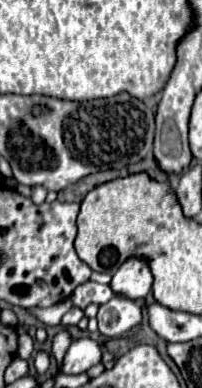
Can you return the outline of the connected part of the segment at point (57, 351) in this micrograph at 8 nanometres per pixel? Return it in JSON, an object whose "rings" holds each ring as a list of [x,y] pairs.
{"rings":[[[61,330],[61,332],[57,332],[57,334],[53,336],[53,346],[51,346],[51,350],[53,357],[57,361],[58,368],[61,367],[63,356],[65,356],[69,344],[71,344],[71,334],[69,334],[67,330]]]}

